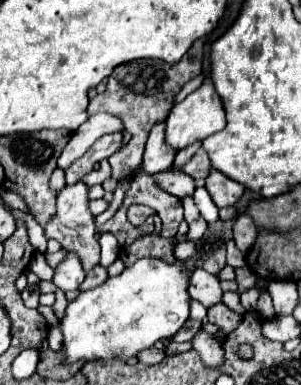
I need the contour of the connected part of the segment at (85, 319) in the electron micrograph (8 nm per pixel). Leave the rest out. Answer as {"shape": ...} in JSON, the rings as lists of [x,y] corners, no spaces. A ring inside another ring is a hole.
{"shape":[[[209,231],[199,243],[197,253],[189,261],[165,263],[161,259],[145,257],[135,261],[123,273],[109,277],[103,285],[81,291],[75,301],[69,303],[61,325],[65,337],[65,363],[85,361],[107,361],[135,357],[139,351],[153,347],[161,339],[175,335],[189,319],[189,277],[199,267],[203,253],[221,247],[223,237]]]}

